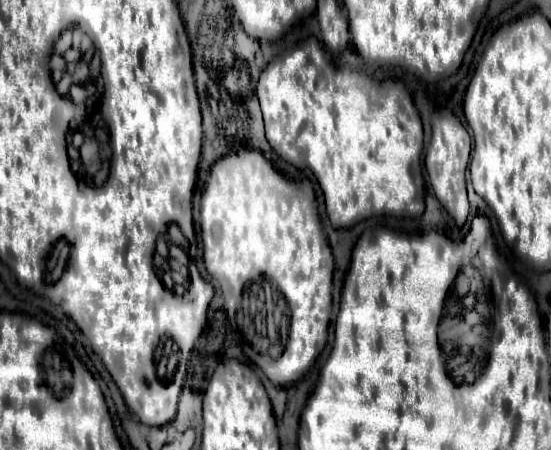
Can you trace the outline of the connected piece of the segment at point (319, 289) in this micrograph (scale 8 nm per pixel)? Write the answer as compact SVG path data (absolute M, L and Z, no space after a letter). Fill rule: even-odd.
M242 150L236 154L228 154L216 160L210 170L206 188L202 192L200 227L202 249L197 252L195 258L202 277L210 281L214 288L212 307L223 308L225 297L230 304L233 304L234 300L235 305L228 305L227 312L235 309L235 314L227 314L227 318L231 326L236 327L235 318L241 304L240 296L248 288L248 284L263 278L273 282L287 300L292 322L288 328L288 346L284 348L282 356L278 360L268 360L266 364L262 364L262 372L274 386L286 386L300 380L326 346L332 308L334 258L318 218L312 184L288 180L286 176L276 172L276 168L258 150Z

